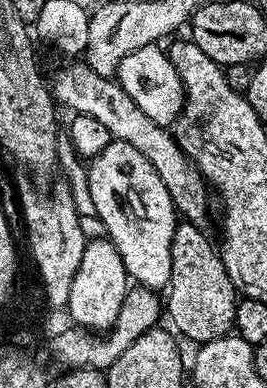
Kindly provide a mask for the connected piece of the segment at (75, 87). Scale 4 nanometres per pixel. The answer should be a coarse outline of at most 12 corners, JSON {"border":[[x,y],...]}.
{"border":[[85,62],[63,68],[53,96],[141,150],[175,211],[202,225],[209,185],[174,135],[118,79]]}

